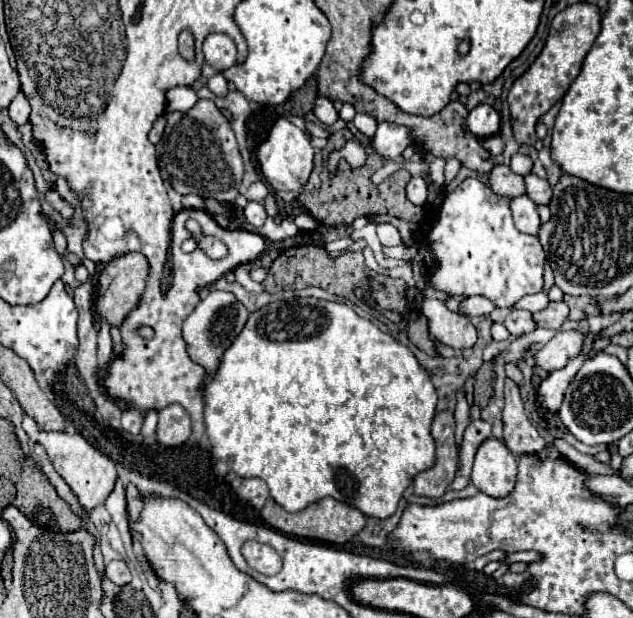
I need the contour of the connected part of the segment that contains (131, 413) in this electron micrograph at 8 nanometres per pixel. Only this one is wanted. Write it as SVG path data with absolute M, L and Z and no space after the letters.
M129 408L123 412L123 418L121 418L121 428L131 432L131 434L139 434L141 430L141 424L143 424L143 416L141 412L137 412L135 408Z

